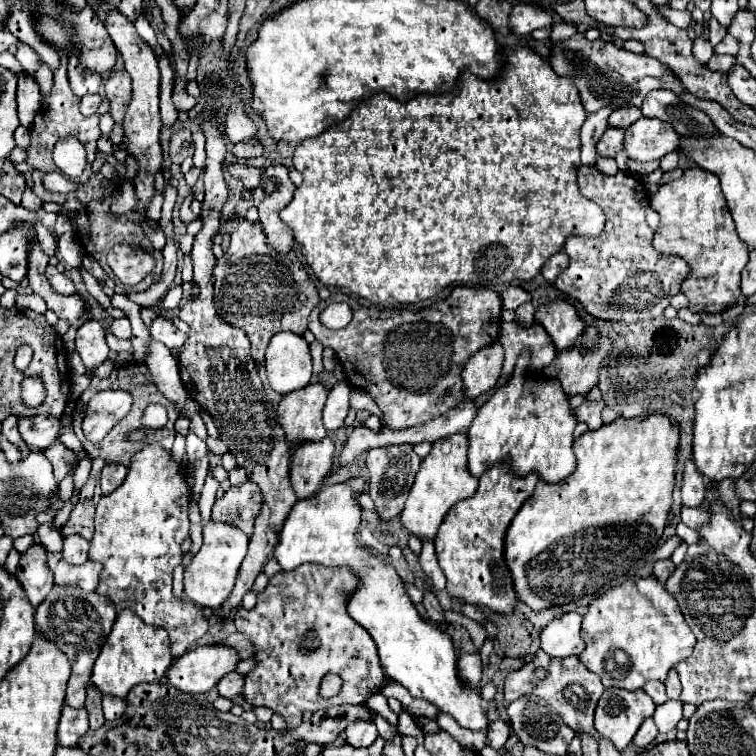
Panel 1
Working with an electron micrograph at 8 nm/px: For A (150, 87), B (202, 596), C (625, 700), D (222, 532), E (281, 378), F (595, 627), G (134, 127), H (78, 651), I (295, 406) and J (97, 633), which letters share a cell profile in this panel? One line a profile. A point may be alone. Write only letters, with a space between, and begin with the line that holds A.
A G
B D
C
E
F
H J
I

